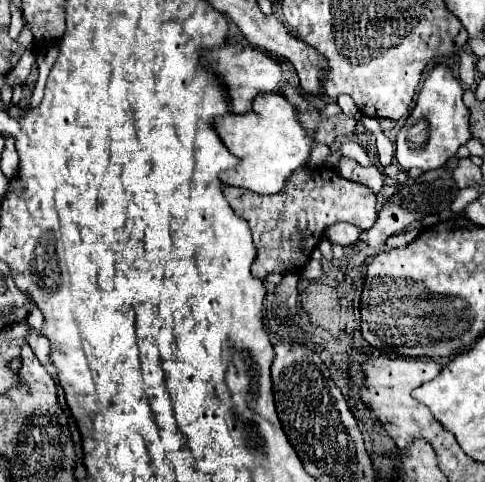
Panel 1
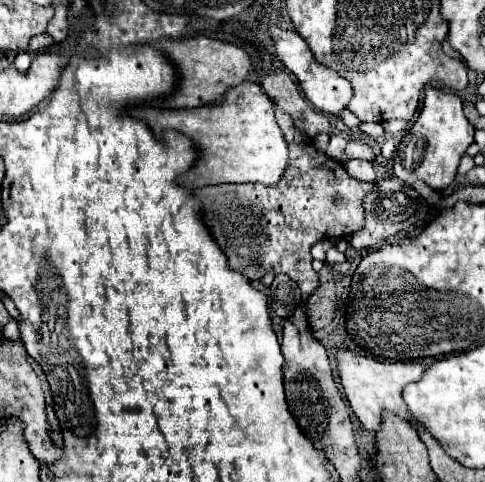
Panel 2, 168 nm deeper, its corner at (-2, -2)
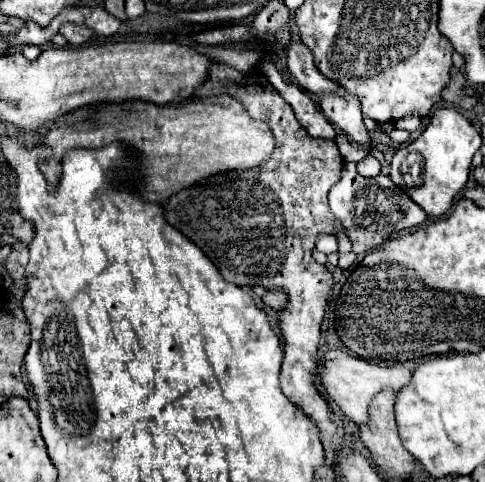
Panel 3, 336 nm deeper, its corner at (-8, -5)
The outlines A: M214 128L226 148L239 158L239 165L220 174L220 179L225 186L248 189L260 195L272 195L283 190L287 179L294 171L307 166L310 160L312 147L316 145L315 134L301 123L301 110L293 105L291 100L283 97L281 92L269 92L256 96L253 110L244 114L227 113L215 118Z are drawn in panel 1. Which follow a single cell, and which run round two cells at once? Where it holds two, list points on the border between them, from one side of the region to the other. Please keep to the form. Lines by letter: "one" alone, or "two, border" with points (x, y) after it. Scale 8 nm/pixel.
A: one

